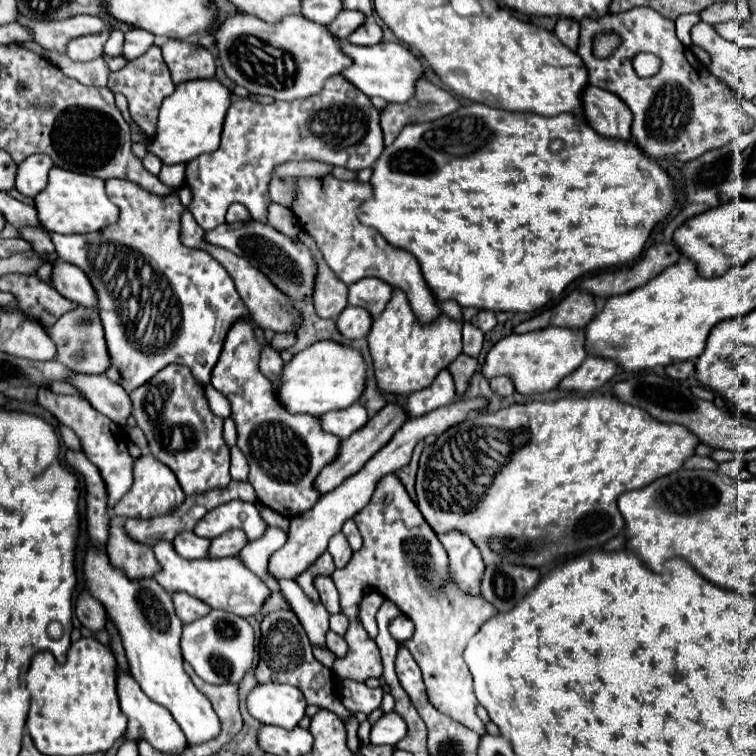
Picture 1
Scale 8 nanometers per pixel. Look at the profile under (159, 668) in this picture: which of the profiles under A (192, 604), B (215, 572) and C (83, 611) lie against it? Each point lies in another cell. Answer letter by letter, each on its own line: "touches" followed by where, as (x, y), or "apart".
A: touches (174, 609)
B: touches (161, 585)
C: touches (101, 605)

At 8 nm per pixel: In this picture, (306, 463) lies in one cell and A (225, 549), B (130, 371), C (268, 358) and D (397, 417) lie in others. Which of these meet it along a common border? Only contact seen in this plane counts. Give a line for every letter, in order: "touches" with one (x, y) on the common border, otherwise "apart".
A: apart
B: touches (223, 344)
C: touches (259, 369)
D: touches (323, 467)

